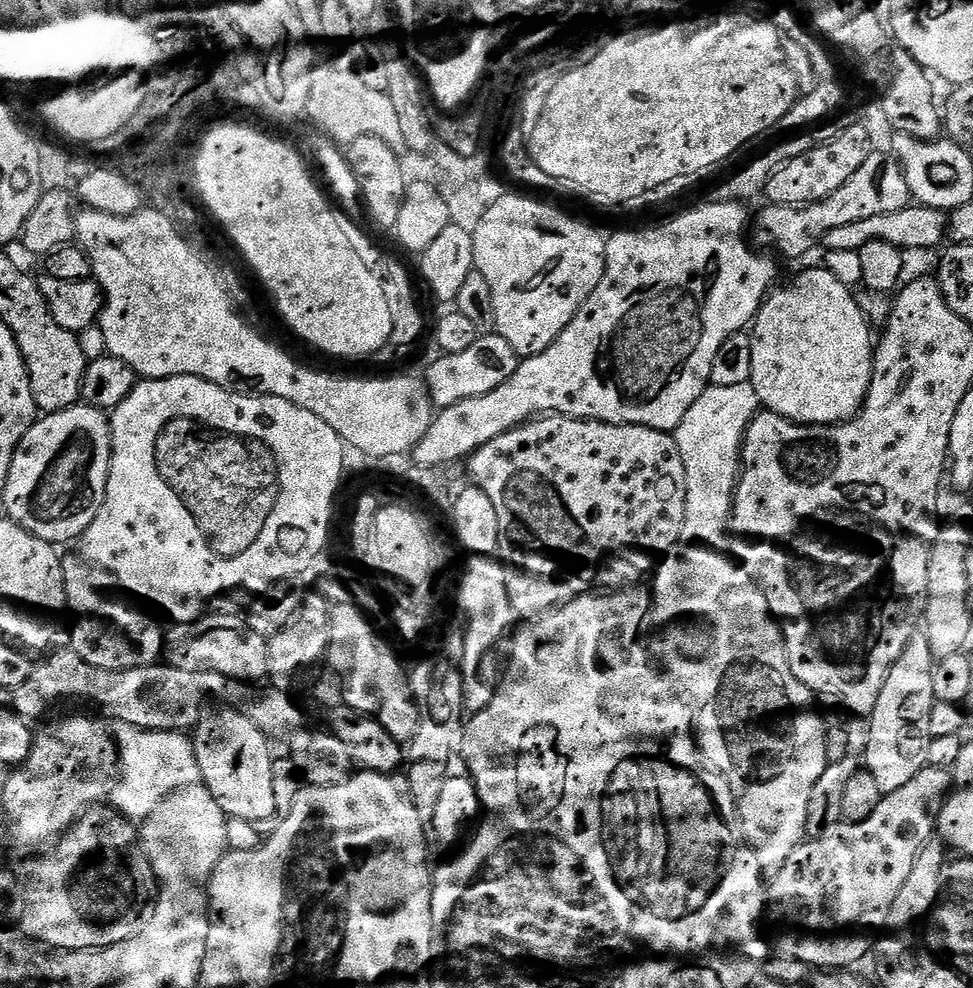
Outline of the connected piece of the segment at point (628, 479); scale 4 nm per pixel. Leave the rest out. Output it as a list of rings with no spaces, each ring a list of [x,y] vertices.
[[[541,414],[525,423],[516,425],[509,432],[498,434],[467,457],[468,476],[475,487],[481,488],[494,502],[494,511],[498,514],[498,556],[504,565],[506,590],[510,594],[513,613],[521,617],[537,616],[564,604],[576,596],[585,596],[593,591],[597,584],[600,590],[619,590],[633,585],[639,576],[653,571],[658,558],[673,551],[681,543],[680,535],[686,514],[686,466],[678,450],[678,442],[671,432],[654,430],[641,424],[607,424],[597,420],[579,420],[573,416],[559,414]]]

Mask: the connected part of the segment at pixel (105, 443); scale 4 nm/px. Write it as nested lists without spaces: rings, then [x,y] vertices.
[[[77,402],[71,408],[41,415],[22,438],[10,462],[10,474],[6,478],[6,494],[2,504],[7,519],[30,530],[38,538],[53,546],[61,546],[67,540],[79,541],[84,531],[94,522],[104,501],[110,462],[112,461],[112,425],[110,416],[103,408]]]

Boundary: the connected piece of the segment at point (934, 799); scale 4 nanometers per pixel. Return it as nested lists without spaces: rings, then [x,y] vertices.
[[[924,768],[914,774],[906,786],[885,792],[878,802],[878,810],[874,810],[870,818],[853,824],[842,822],[827,834],[805,839],[803,844],[797,846],[794,854],[786,858],[786,866],[778,870],[766,888],[766,920],[772,923],[771,939],[775,951],[786,958],[811,965],[816,970],[848,970],[867,952],[869,955],[887,925],[898,890],[906,886],[906,878],[910,878],[914,862],[918,862],[920,852],[936,831],[936,819],[944,808],[953,783],[949,769]]]

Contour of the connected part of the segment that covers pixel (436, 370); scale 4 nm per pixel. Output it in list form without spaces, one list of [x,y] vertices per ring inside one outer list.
[[[499,334],[477,335],[474,346],[467,347],[460,354],[440,354],[428,368],[426,387],[428,397],[437,409],[449,408],[466,398],[476,398],[482,394],[490,394],[506,382],[520,365],[521,357]]]

